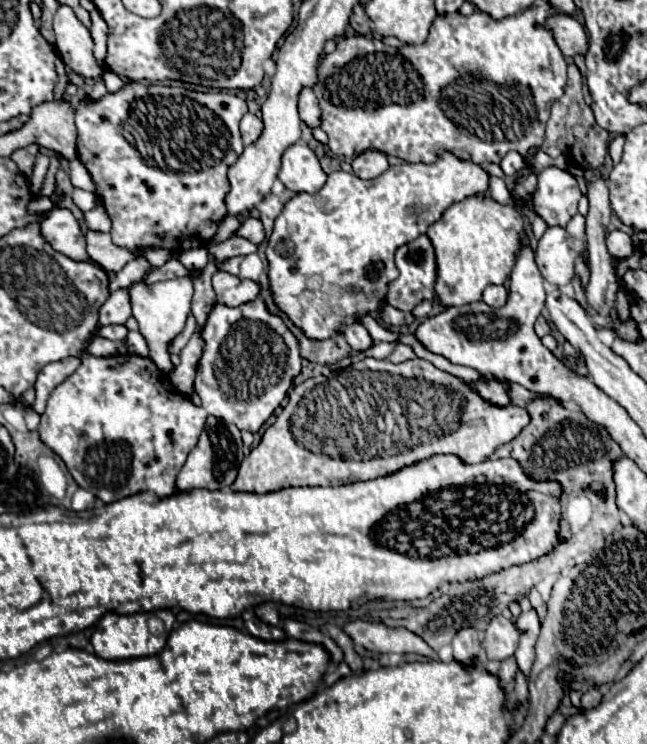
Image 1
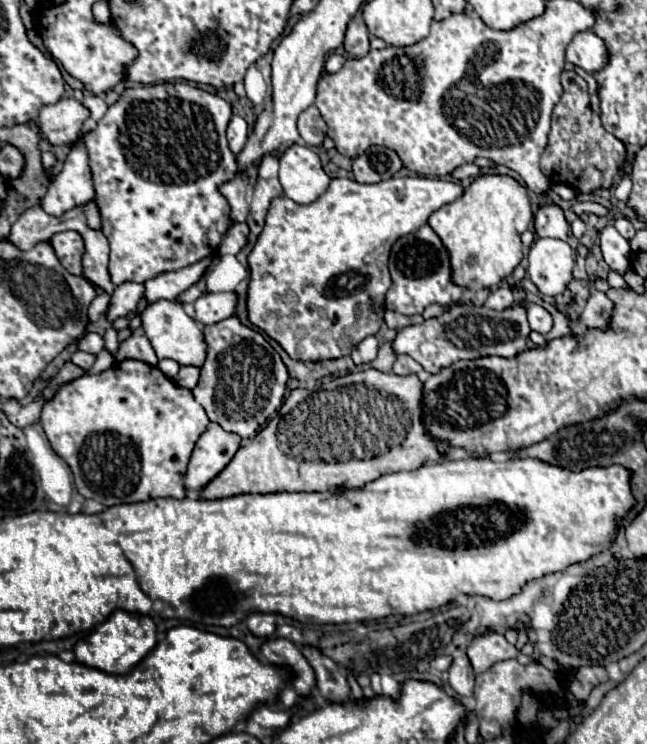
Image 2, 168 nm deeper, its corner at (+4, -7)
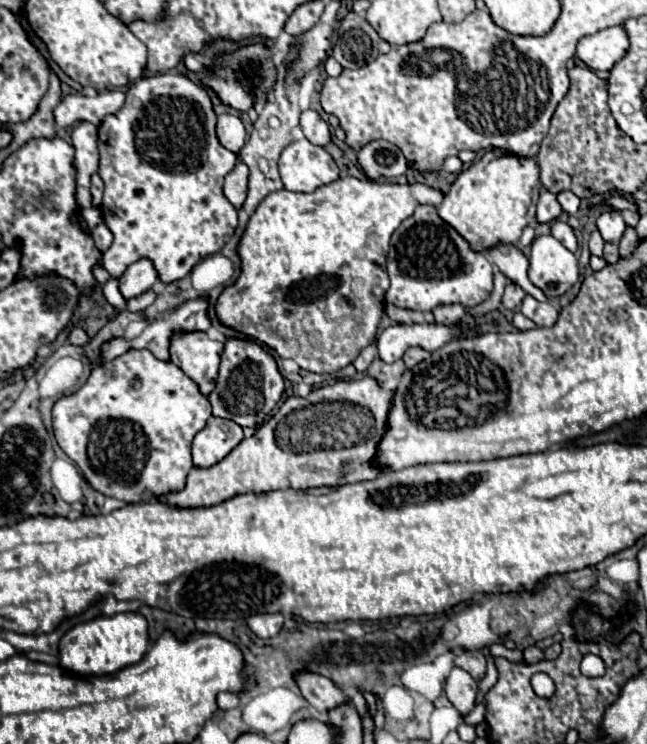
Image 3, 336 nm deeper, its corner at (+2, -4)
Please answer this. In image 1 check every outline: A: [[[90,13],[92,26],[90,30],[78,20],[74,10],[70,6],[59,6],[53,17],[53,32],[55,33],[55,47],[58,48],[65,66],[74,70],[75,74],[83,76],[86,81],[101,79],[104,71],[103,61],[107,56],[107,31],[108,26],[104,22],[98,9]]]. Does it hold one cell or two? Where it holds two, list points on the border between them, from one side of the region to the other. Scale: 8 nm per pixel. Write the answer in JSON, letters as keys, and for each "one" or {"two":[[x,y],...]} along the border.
{"A":{"two":[[89,30],[93,41],[92,52],[94,58],[101,64]]}}

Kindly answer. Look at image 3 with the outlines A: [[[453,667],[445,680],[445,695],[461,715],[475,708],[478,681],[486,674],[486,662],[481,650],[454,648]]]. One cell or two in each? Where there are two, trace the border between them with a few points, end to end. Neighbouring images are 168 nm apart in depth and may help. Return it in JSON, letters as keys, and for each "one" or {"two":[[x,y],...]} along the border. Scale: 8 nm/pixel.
{"A":{"two":[[453,667],[457,666],[465,669],[477,681]]}}

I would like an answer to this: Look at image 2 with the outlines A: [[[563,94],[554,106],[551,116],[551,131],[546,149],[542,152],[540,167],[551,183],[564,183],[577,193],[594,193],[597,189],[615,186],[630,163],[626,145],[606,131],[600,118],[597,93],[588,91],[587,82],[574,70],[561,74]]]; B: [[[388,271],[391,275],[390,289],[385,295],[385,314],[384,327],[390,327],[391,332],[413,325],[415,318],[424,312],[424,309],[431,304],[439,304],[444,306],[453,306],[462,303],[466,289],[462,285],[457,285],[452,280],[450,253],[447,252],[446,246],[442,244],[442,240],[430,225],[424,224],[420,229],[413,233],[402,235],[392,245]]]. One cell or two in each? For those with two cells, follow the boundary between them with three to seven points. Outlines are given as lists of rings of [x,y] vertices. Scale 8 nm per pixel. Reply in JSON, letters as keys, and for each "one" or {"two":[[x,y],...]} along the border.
{"A":"one","B":{"two":[[385,310],[390,309],[415,317]]}}

